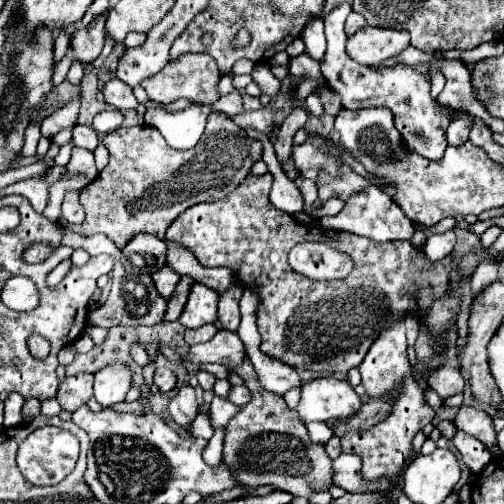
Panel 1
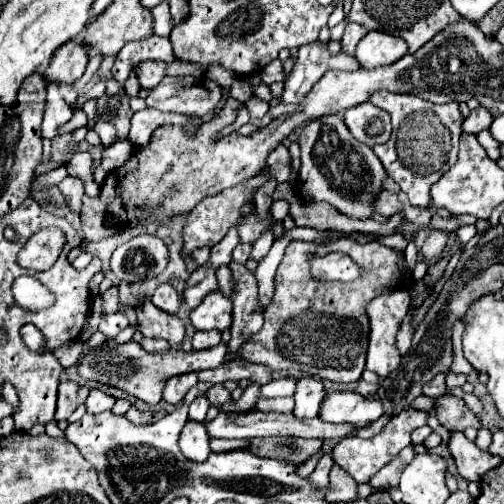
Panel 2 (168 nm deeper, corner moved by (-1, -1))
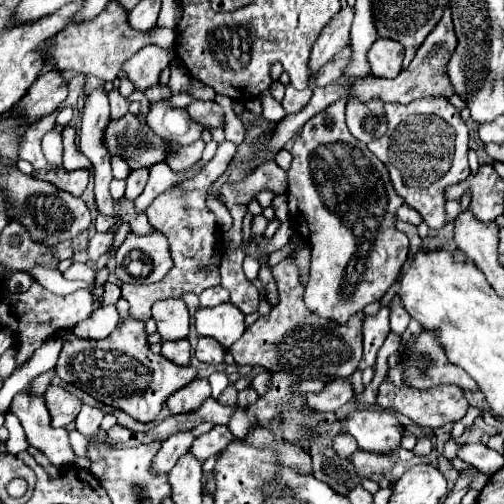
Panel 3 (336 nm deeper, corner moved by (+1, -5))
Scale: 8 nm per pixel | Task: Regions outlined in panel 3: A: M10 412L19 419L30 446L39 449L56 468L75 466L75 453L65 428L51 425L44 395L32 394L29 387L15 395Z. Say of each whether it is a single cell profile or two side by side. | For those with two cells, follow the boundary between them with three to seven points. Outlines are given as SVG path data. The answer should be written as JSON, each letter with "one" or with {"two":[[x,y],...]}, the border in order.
{"A":"one"}

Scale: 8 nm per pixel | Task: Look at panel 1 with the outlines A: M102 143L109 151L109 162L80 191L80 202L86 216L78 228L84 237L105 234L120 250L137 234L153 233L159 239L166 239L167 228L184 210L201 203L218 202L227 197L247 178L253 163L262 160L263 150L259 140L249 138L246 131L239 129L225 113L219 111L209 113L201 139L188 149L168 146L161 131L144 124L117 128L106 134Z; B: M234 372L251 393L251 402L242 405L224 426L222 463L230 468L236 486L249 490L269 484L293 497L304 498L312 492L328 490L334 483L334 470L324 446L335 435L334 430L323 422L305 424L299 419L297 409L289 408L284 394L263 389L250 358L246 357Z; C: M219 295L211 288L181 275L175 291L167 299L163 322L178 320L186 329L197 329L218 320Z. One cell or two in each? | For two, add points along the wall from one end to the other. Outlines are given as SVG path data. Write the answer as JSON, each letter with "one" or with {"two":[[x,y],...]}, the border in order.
{"A":"one","B":{"two":[[305,424],[309,438],[323,446]]},"C":{"two":[[194,281],[190,285],[186,301],[178,319]]}}

